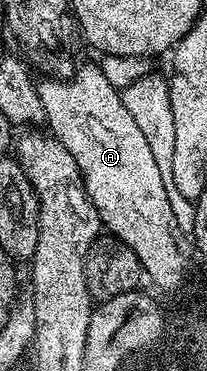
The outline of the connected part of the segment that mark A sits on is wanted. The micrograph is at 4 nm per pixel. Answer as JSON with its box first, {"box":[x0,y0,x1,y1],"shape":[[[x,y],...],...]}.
{"box":[37,62,189,287],"shape":[[[96,62],[86,67],[78,66],[68,77],[45,77],[42,80],[37,83],[37,92],[43,101],[45,123],[53,138],[60,141],[71,157],[75,157],[75,165],[79,165],[79,173],[85,182],[85,192],[100,213],[102,224],[114,238],[143,257],[153,273],[153,279],[157,279],[161,286],[173,287],[179,279],[179,265],[185,265],[188,261],[184,254],[189,250],[189,245],[185,243],[185,233],[179,229],[166,190],[163,189],[163,177],[159,177],[159,165],[155,165],[155,157],[147,146],[147,137],[143,137],[139,125],[135,125],[135,117],[127,113],[120,90],[107,81]]]}

